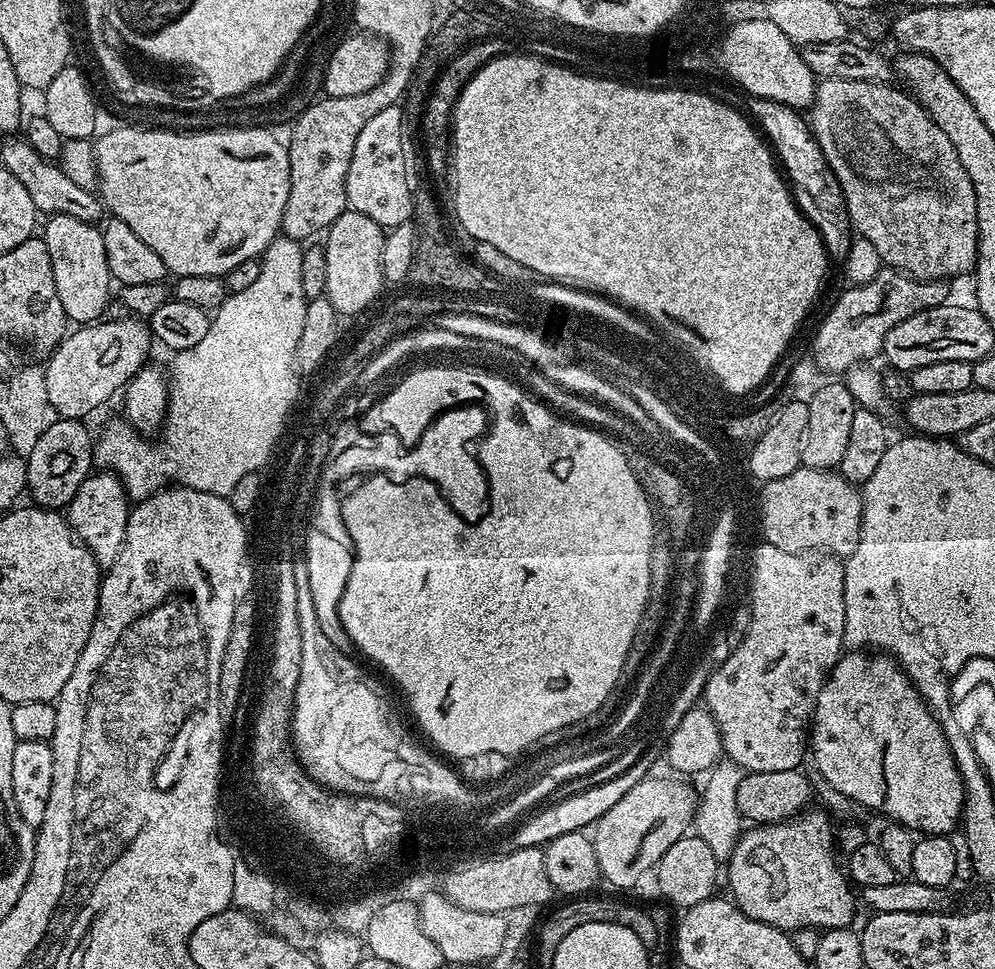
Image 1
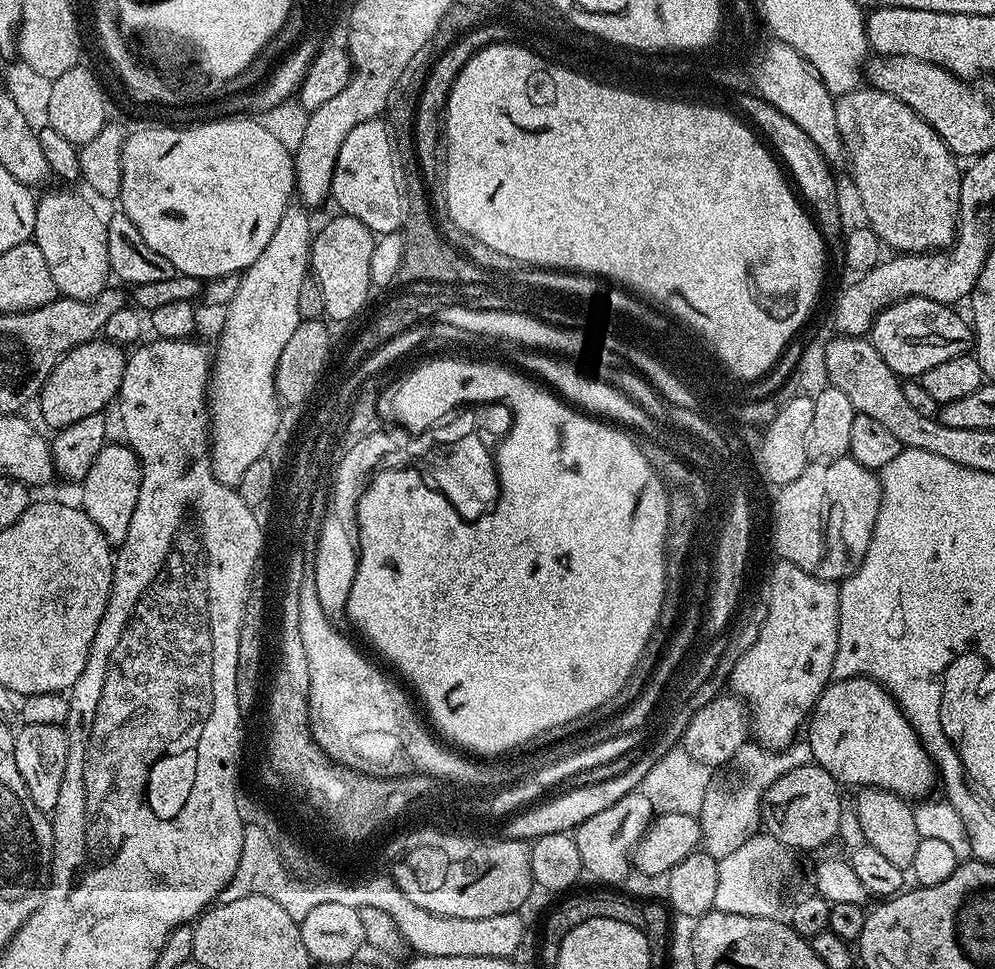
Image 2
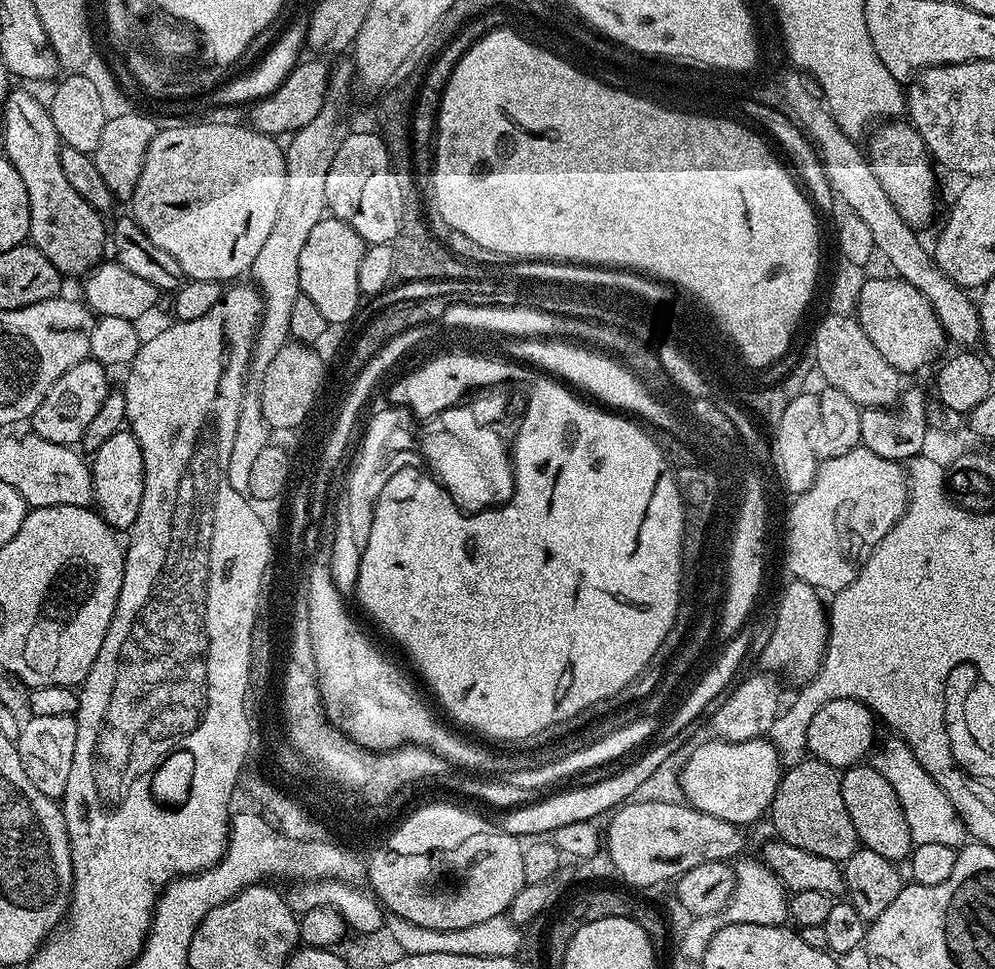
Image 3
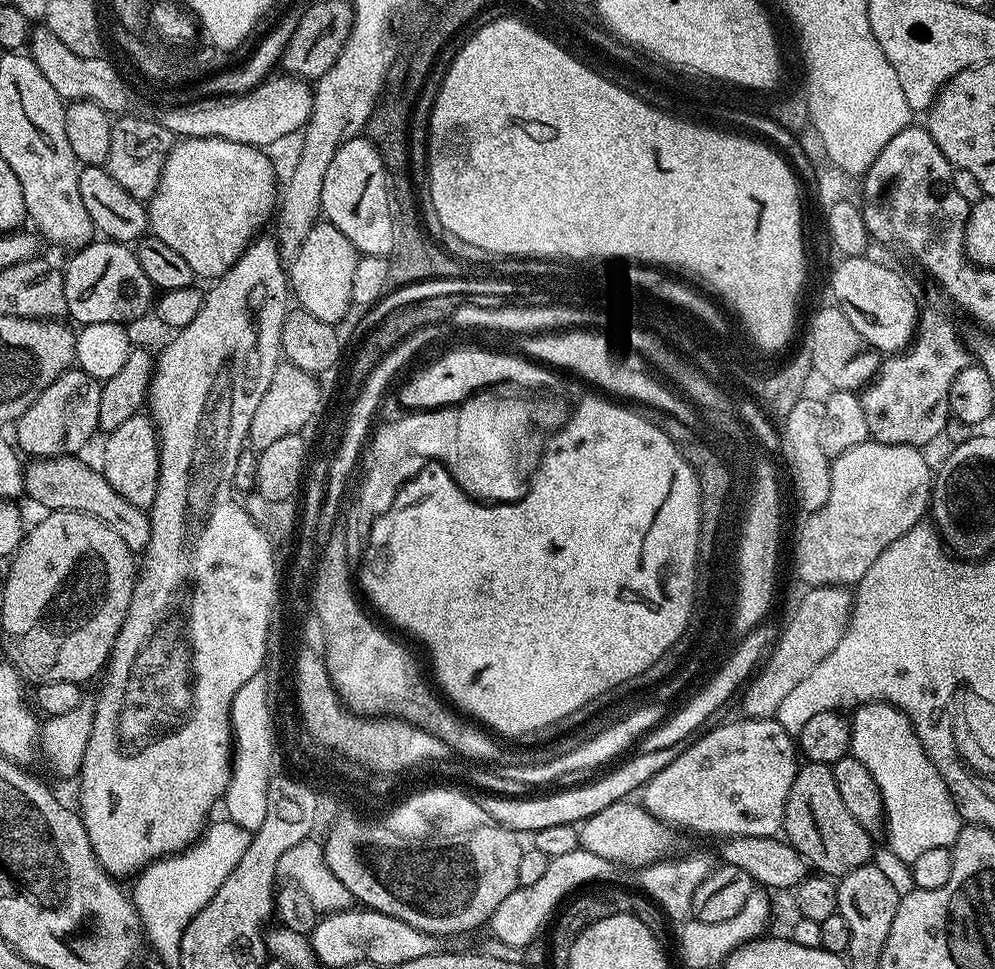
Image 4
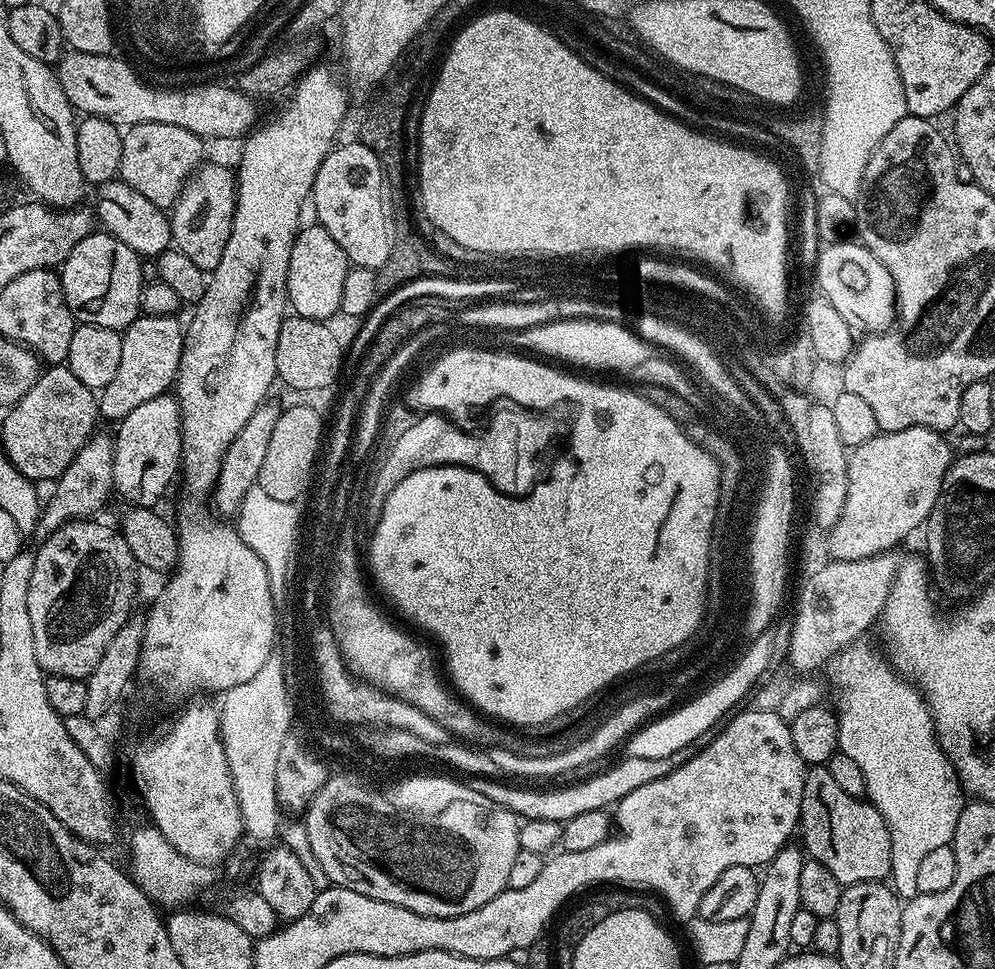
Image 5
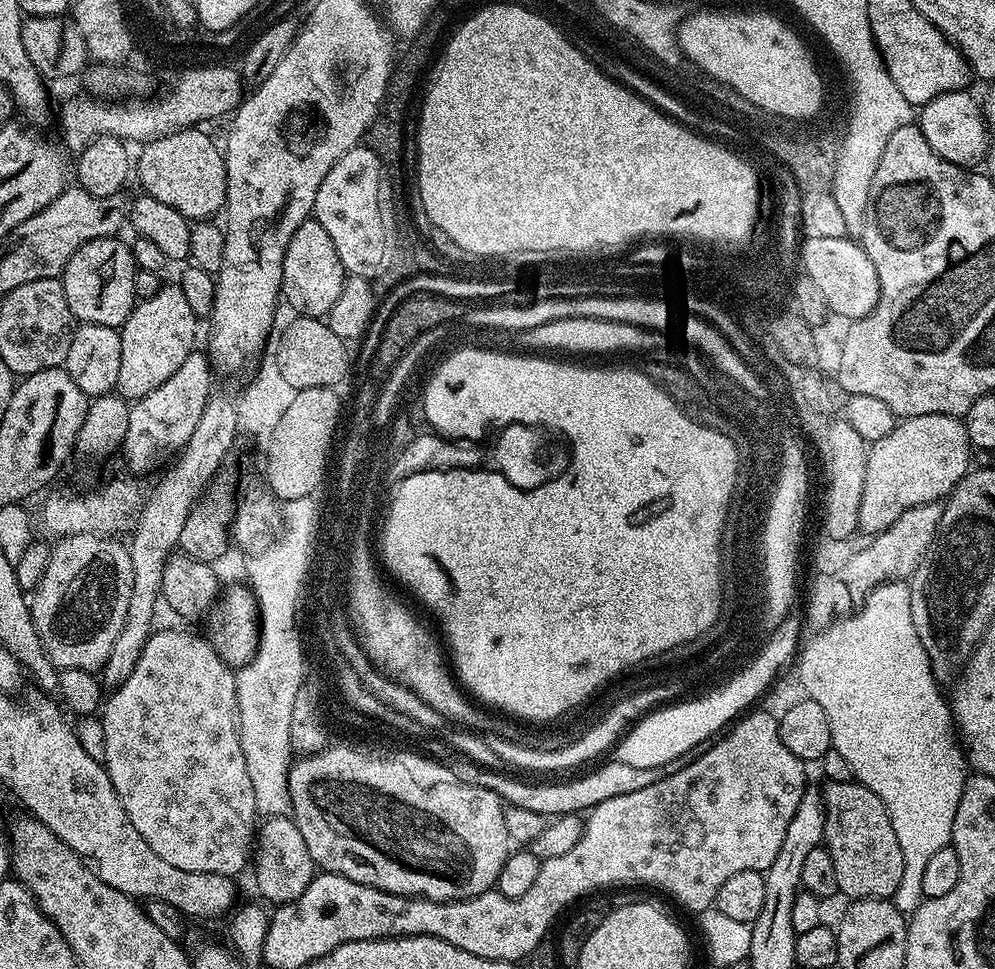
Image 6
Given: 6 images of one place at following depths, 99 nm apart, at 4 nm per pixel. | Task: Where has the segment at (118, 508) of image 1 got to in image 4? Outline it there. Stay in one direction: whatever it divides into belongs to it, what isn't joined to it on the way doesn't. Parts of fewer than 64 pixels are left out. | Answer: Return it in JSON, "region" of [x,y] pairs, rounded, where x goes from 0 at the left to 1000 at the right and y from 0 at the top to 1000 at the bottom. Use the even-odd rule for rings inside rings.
{"region":[[[138,427],[128,436],[123,436],[119,444],[108,447],[105,458],[106,493],[135,522],[146,526],[152,525],[155,510],[159,510],[159,489],[161,488],[161,451],[157,449],[157,439],[152,428]]]}

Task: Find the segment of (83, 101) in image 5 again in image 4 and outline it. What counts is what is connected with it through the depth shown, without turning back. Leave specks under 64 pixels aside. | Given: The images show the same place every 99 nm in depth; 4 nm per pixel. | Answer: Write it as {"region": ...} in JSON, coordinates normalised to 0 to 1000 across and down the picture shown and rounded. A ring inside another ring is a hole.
{"region":[[[47,27],[39,28],[33,28],[30,33],[30,57],[38,72],[42,72],[46,85],[50,85],[50,89],[58,93],[58,97],[65,105],[89,103],[103,109],[110,118],[121,118],[128,112],[125,111],[129,107],[129,95],[125,92],[127,83],[121,78],[112,61],[105,62],[104,57],[82,60],[74,56],[70,47],[65,47]],[[277,76],[238,99],[214,99],[181,111],[170,111],[164,117],[163,127],[177,142],[227,142],[265,155],[270,152],[268,149],[277,149],[296,136],[298,139],[310,127],[315,94],[315,88],[301,78]]]}

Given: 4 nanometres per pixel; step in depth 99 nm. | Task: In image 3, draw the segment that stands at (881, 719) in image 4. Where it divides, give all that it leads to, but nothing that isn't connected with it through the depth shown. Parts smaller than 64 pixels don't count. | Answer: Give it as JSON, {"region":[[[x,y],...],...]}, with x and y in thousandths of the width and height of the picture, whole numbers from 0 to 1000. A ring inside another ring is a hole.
{"region":[[[904,762],[895,763],[875,777],[874,788],[897,811],[903,828],[907,830],[907,837],[911,840],[918,872],[940,869],[941,872],[955,873],[962,877],[968,875],[974,862],[963,836],[959,836],[955,824],[951,824],[947,811],[943,811],[943,807],[939,807],[939,803],[927,795],[927,786],[919,782],[912,766]]]}

